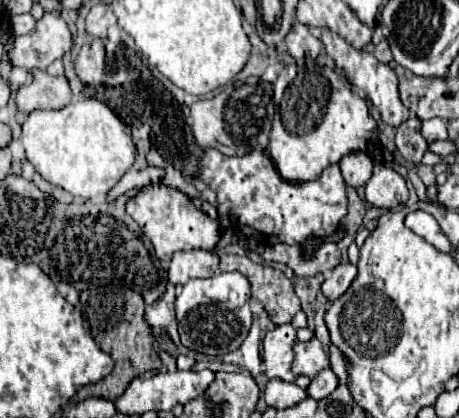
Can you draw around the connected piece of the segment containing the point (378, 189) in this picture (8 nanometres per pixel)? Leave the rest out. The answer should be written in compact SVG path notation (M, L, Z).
M377 168L365 186L365 200L375 208L397 208L409 198L405 180L391 168Z

